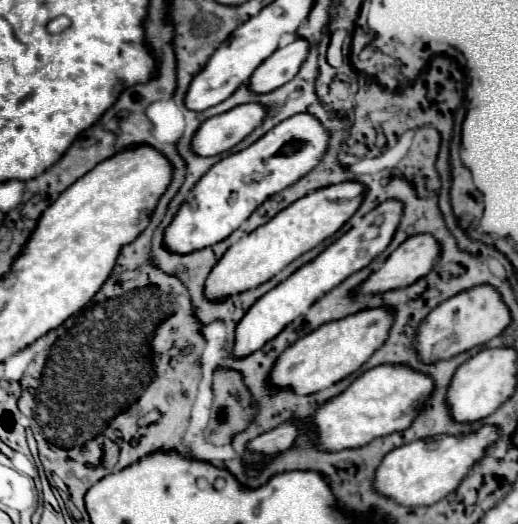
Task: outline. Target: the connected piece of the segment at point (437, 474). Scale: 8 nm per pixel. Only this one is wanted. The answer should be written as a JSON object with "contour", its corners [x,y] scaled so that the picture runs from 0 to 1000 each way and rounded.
{"contour":[[[934,809],[907,828],[842,828],[761,855],[730,889],[722,931],[780,966],[834,966],[892,924],[903,901],[938,870],[938,859],[954,851],[961,836],[965,817],[958,809]]]}

